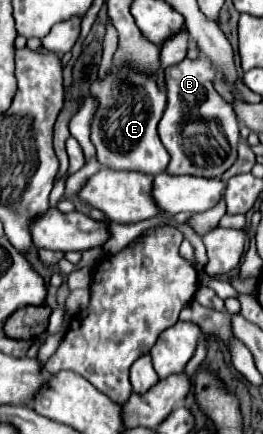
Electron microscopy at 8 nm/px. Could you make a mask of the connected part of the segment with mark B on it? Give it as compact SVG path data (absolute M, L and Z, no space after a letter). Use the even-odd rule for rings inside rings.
M206 58L198 60L182 60L180 64L168 66L164 70L166 86L168 86L168 106L166 112L158 124L158 134L164 144L164 148L170 154L170 164L166 168L168 174L190 174L190 176L202 176L202 178L218 178L222 176L238 158L238 140L240 140L240 126L238 118L234 114L234 108L214 90L212 80L216 72Z

